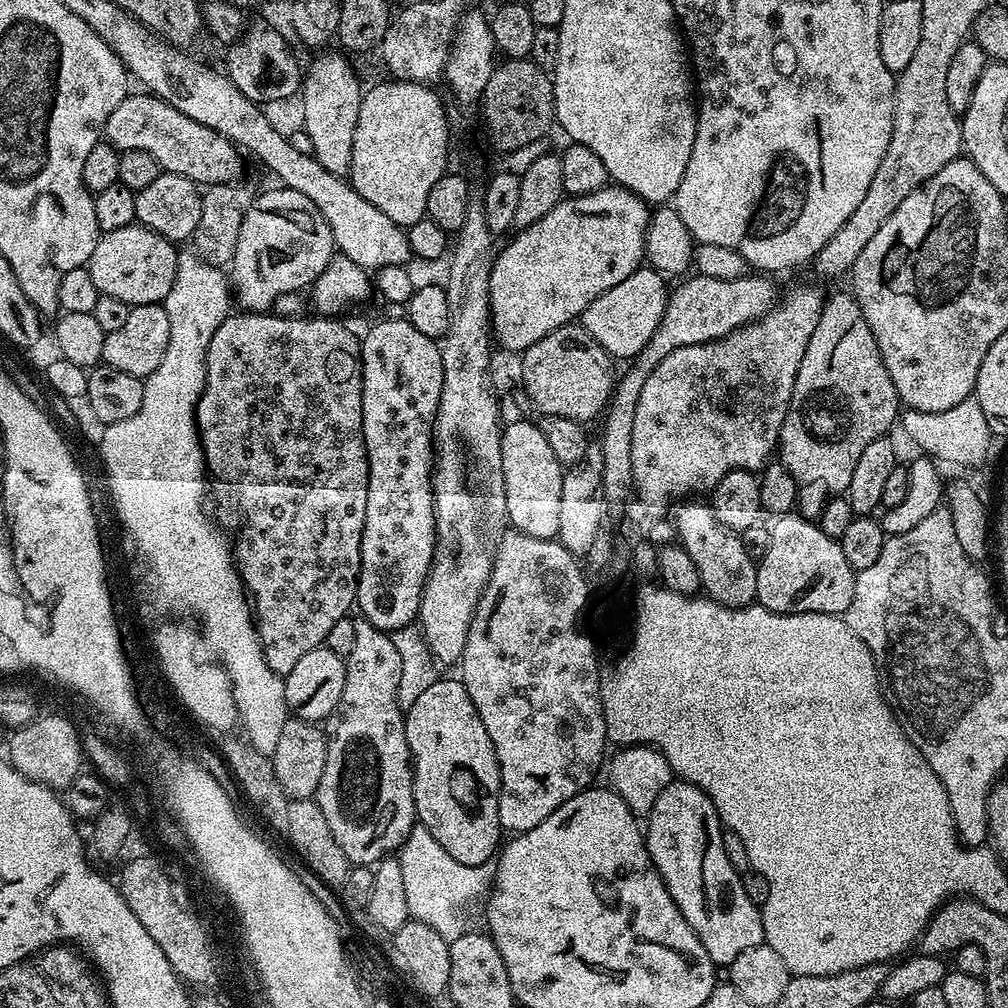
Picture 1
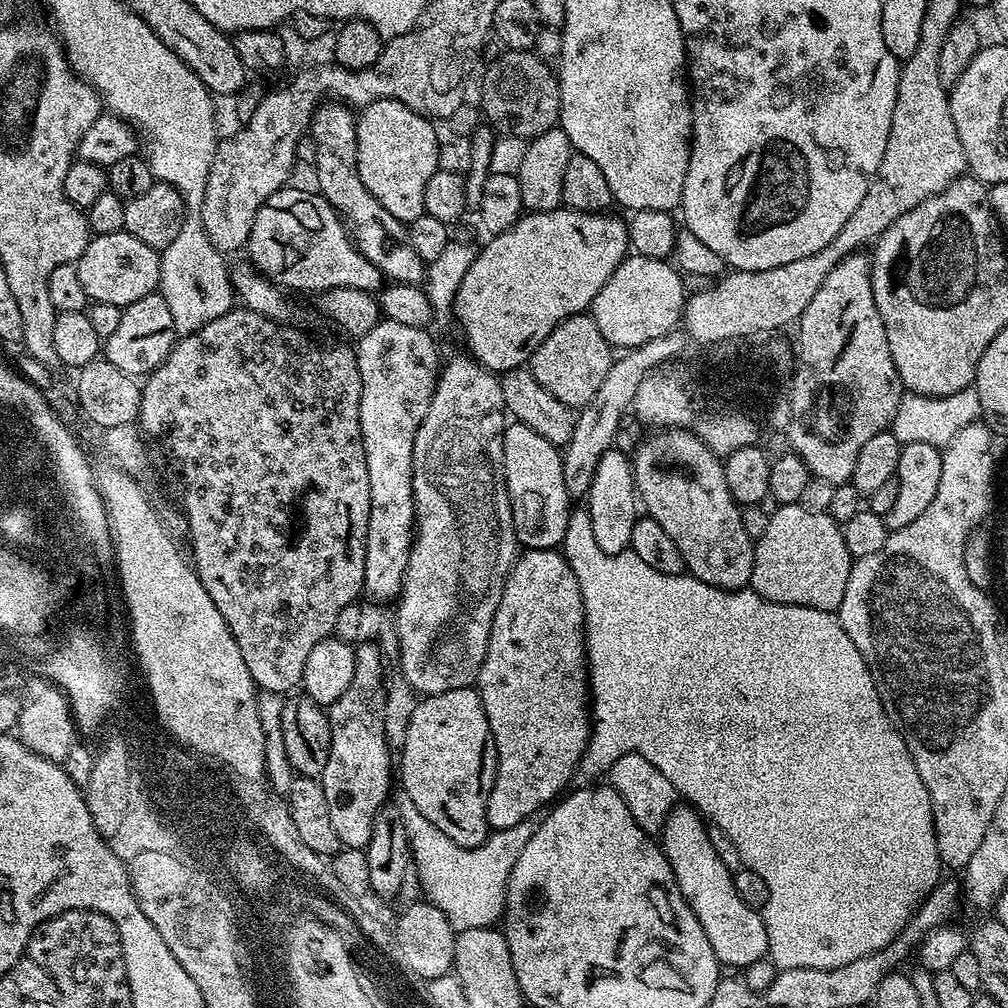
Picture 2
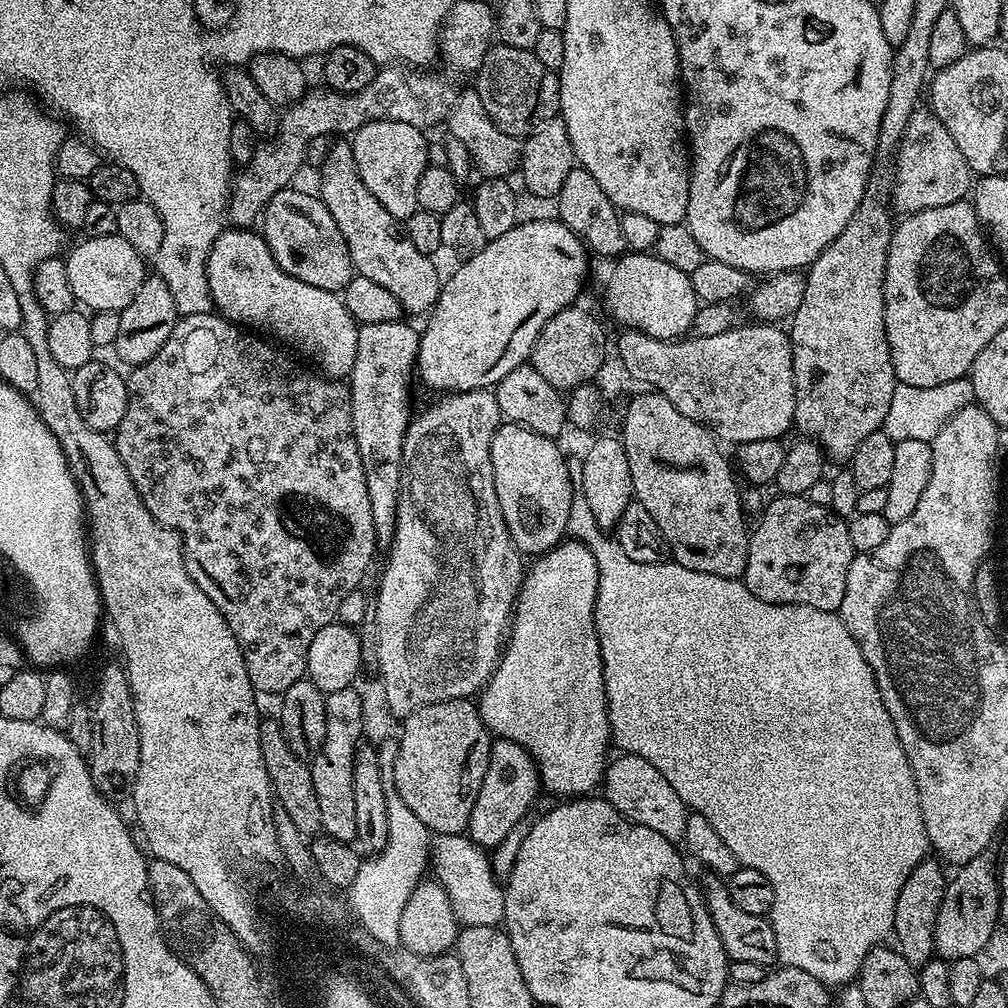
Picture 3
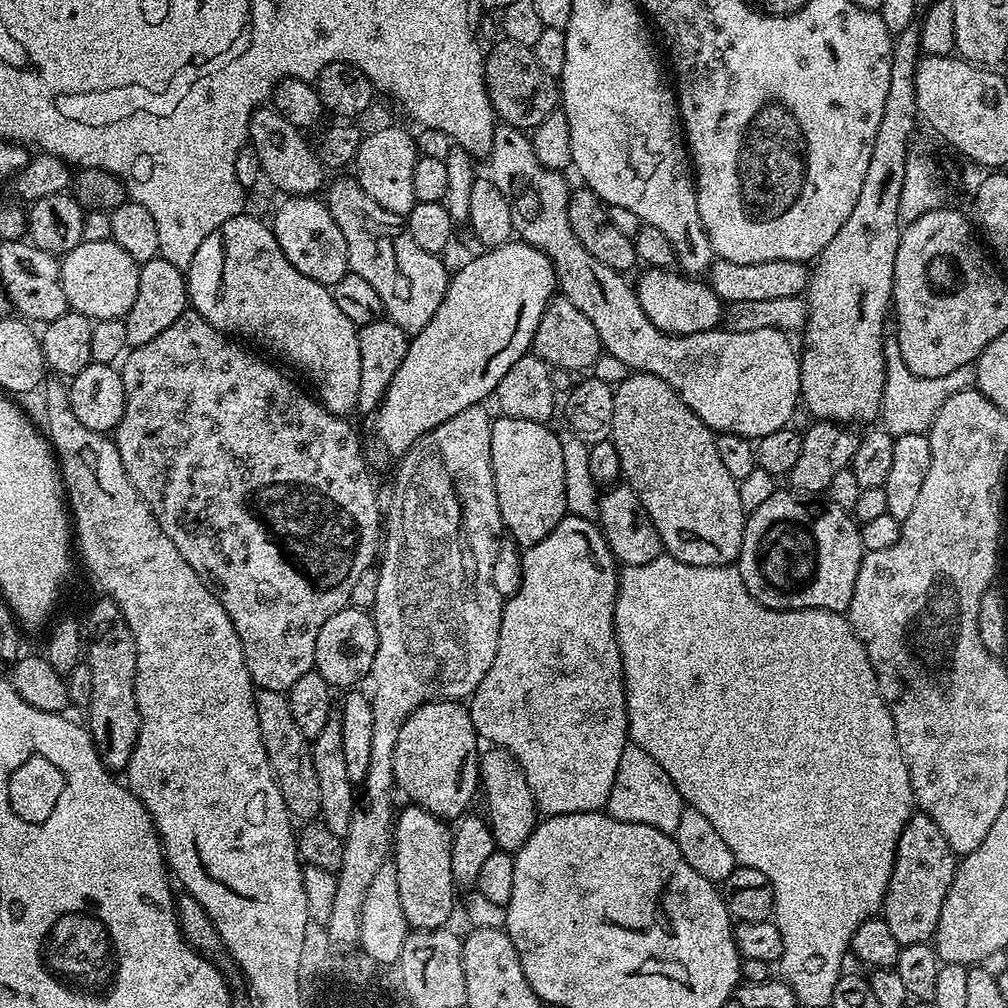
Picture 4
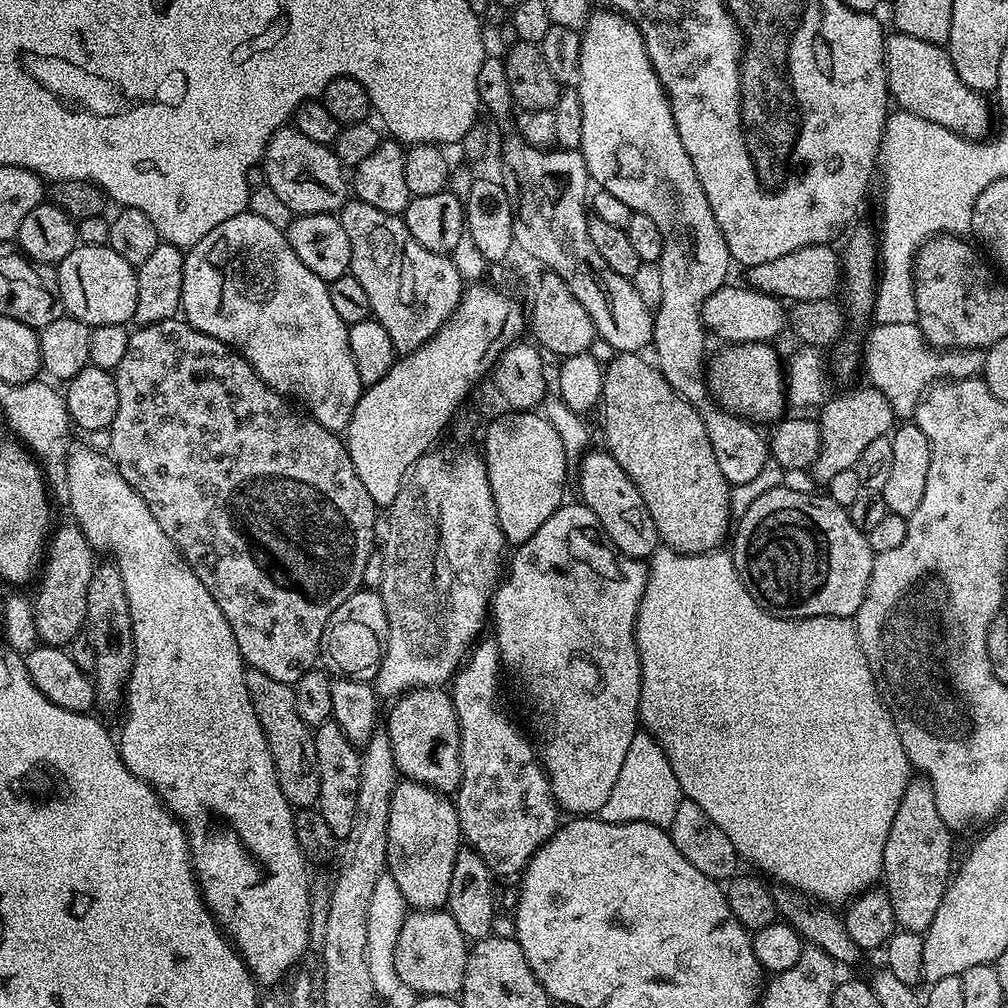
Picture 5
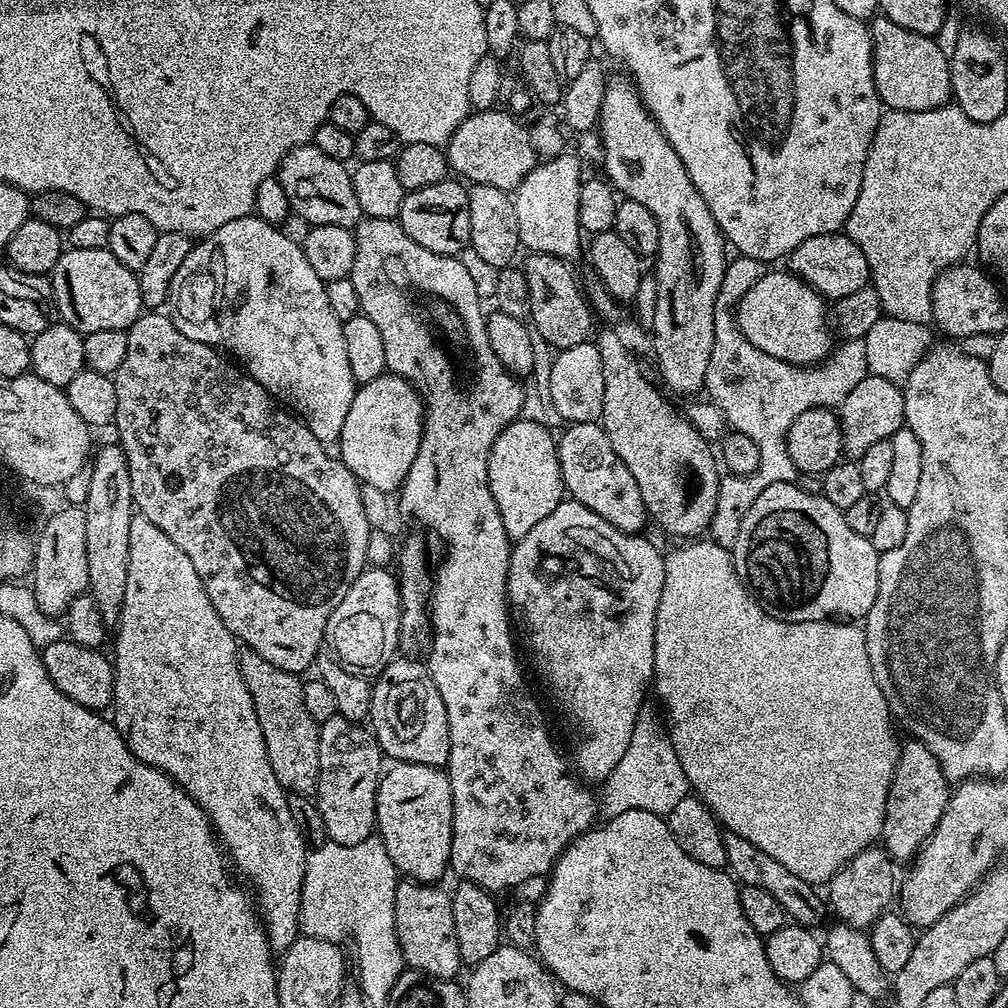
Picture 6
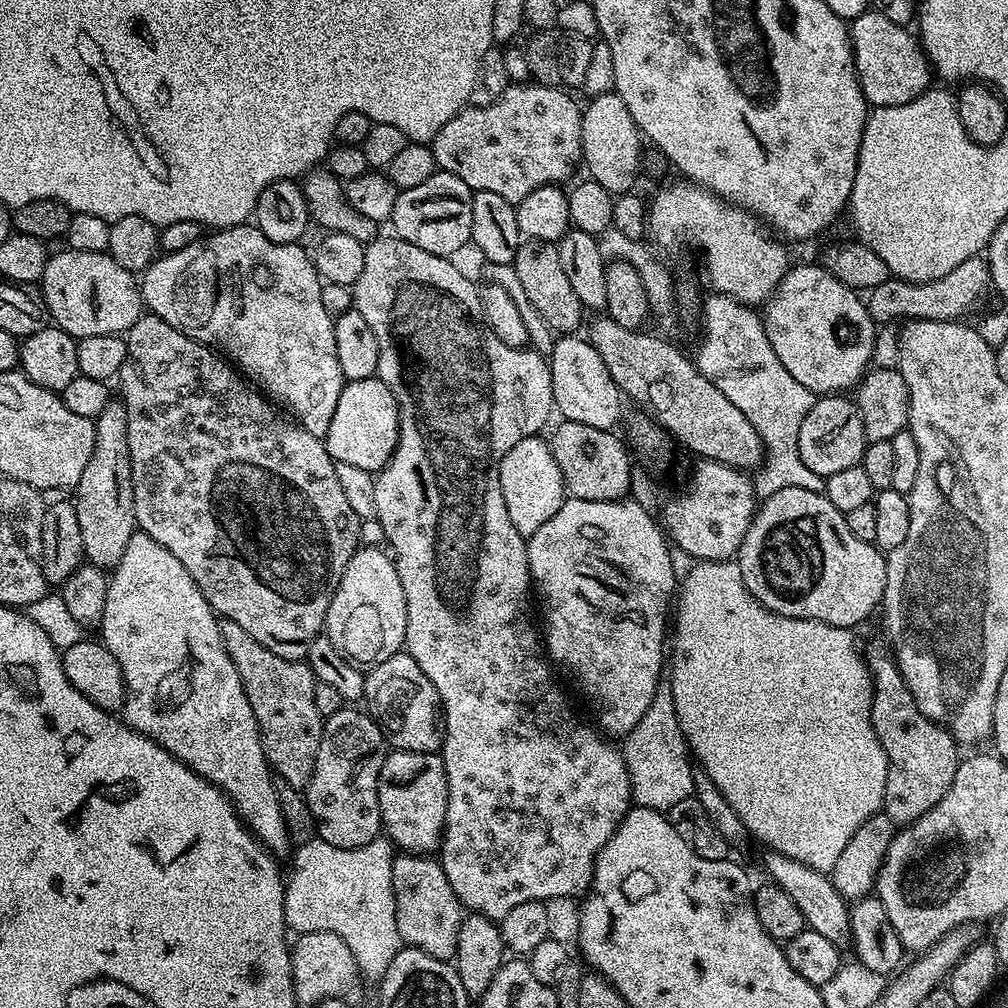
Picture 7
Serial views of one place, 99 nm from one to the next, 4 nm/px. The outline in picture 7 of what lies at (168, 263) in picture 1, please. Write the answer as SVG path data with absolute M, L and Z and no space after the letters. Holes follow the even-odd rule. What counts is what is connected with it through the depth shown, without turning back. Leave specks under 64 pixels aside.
M63 250L49 255L42 281L44 301L48 307L48 315L54 321L55 327L66 330L74 337L90 334L114 334L119 336L127 333L134 326L136 319L142 315L142 297L137 277L128 272L107 252L74 252Z

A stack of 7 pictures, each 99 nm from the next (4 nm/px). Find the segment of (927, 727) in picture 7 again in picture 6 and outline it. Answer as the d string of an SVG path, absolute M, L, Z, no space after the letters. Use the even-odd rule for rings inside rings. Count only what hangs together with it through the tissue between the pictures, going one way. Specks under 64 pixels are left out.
M905 739L900 745L898 766L890 782L884 825L880 831L882 847L893 861L908 862L919 854L930 834L934 834L938 818L942 818L948 805L949 795L950 782L942 774L938 758L934 758L934 754L920 740Z

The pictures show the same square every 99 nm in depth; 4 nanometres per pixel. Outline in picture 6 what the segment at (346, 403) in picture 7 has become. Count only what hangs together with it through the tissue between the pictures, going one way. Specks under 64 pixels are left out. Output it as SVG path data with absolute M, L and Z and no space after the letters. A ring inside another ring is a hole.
M385 374L374 378L374 382L359 385L354 394L354 402L350 402L350 411L346 414L346 422L342 422L342 434L338 445L339 459L353 472L361 485L369 484L389 494L395 493L404 483L406 474L418 454L418 446L422 442L424 429L424 401L416 393L416 387L401 376Z

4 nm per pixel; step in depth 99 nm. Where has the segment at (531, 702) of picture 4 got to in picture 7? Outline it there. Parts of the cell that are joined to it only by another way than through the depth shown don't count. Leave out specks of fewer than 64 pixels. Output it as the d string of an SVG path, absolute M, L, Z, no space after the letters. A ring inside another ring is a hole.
M568 498L558 514L538 526L526 543L534 596L544 607L542 644L547 659L557 669L560 667L588 699L589 706L596 711L595 723L609 737L627 736L646 714L646 706L650 706L662 679L660 671L666 668L664 627L670 624L670 605L678 581L670 566L670 544L665 533L631 498L606 502Z

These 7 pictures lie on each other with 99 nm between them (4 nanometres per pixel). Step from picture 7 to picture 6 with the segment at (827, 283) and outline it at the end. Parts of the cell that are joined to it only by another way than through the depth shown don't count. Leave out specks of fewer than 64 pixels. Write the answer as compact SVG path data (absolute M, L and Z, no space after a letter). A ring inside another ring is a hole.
M769 270L761 280L754 282L754 286L750 286L750 290L746 290L734 309L734 315L742 334L752 345L758 346L758 350L784 360L787 364L811 366L823 361L834 347L830 312L824 309L824 305L824 297L795 273Z

